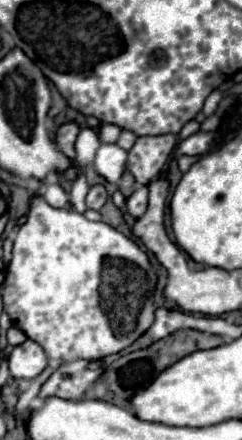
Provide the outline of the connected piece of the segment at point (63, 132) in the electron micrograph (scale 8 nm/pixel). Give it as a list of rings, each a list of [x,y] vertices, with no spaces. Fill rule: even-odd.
[[[75,122],[63,124],[63,126],[59,128],[59,132],[57,132],[57,146],[59,146],[59,150],[61,150],[69,160],[73,160],[73,162],[75,162],[75,148],[73,148],[73,144],[75,144],[77,134],[79,134],[79,126],[77,126]]]

